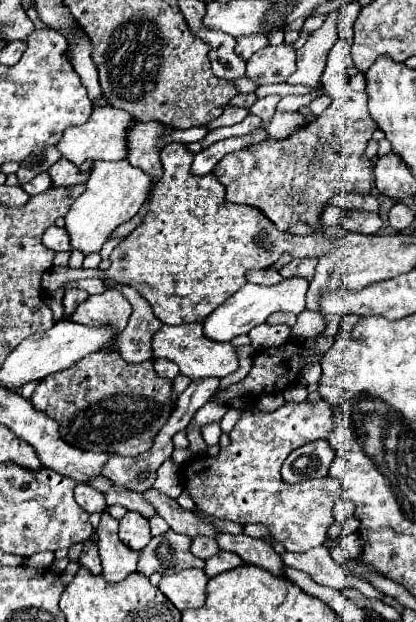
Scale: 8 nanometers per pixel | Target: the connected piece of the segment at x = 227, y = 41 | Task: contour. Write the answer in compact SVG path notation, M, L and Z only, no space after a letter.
M197 31L197 37L209 43L209 61L217 77L229 81L245 75L245 61L235 55L235 37L227 33L209 35L207 31Z

